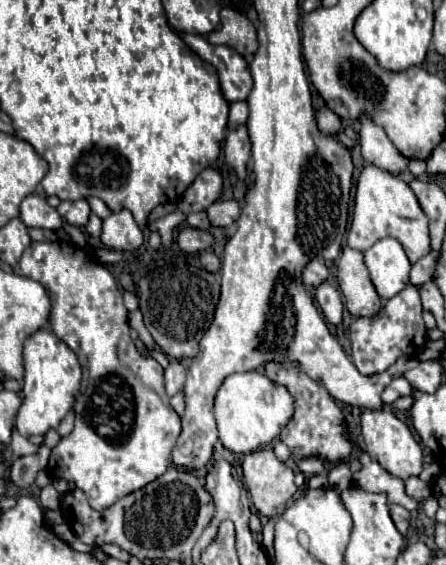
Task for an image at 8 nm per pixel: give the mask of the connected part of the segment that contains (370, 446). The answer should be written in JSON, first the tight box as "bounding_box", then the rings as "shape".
{"bounding_box":[360,406,422,480],"shape":[[[384,406],[380,410],[364,410],[362,412],[362,420],[360,420],[360,428],[362,428],[362,438],[366,444],[366,452],[371,458],[376,460],[386,472],[390,472],[392,476],[400,478],[400,480],[408,480],[410,476],[418,476],[422,472],[422,448],[420,444],[414,440],[410,428],[406,426],[406,422],[402,422],[392,408]]]}

